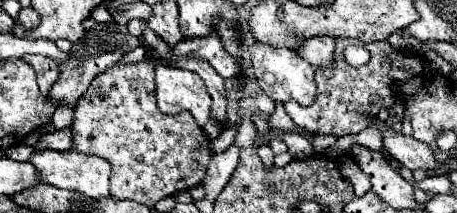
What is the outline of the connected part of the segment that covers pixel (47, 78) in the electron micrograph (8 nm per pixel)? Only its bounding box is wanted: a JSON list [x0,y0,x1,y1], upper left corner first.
[25,56,59,98]

